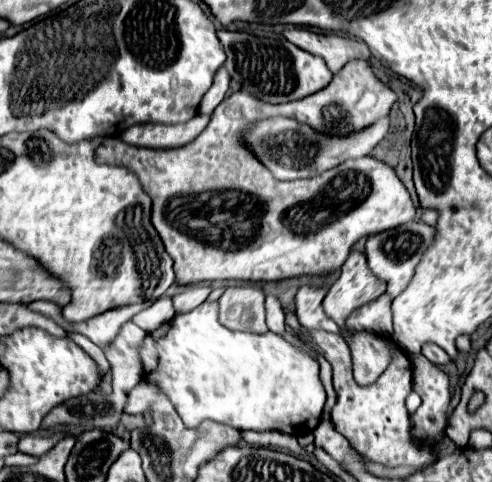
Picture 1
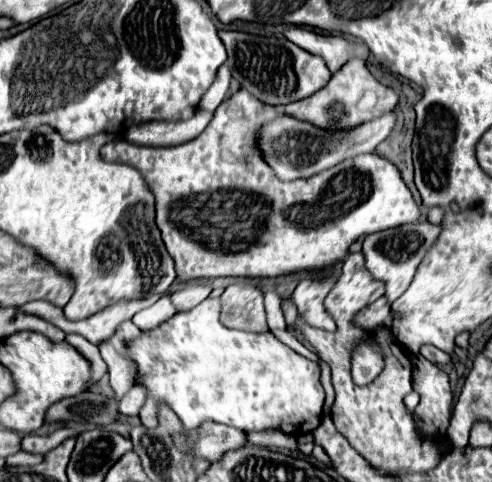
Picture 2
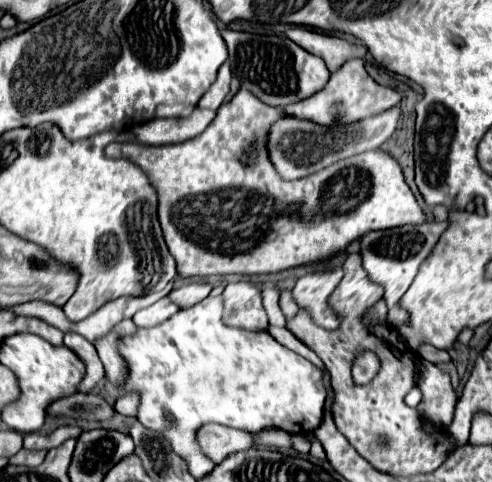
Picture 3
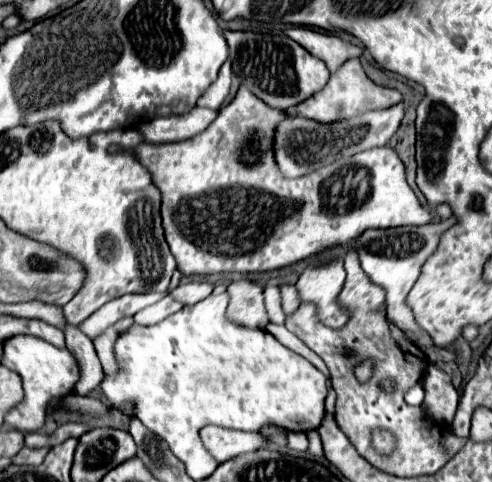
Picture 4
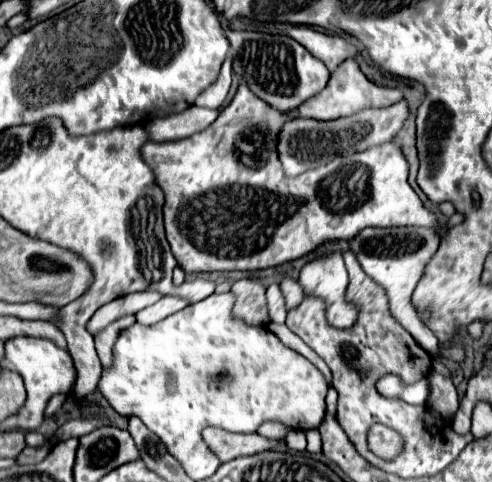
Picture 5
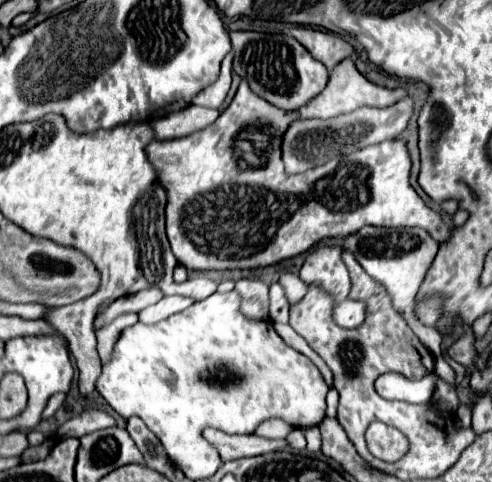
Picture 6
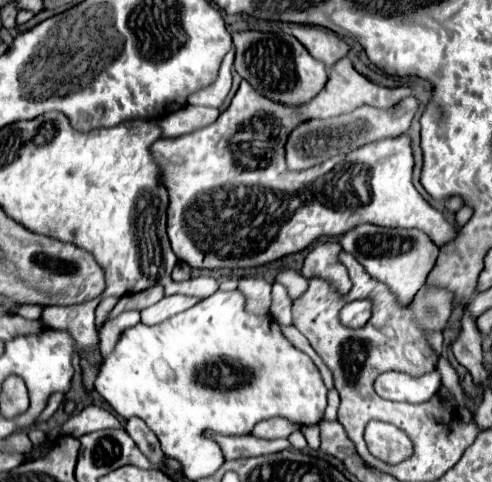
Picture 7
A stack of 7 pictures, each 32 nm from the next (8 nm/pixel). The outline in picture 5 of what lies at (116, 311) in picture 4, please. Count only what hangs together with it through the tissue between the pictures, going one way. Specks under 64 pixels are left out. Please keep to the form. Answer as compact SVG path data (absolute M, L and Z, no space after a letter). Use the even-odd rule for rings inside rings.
M144 290L144 292L136 292L136 294L126 294L126 296L120 296L108 304L104 304L90 320L88 320L88 326L86 330L96 336L98 332L102 332L108 324L112 324L114 320L122 318L122 316L128 316L128 314L136 314L140 312L142 308L158 302L162 298L160 292L156 290Z

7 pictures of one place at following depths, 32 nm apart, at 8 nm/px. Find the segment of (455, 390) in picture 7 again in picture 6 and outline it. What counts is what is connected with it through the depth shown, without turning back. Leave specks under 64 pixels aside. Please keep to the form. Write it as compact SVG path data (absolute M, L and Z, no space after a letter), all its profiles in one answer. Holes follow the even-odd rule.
M364 226L356 234L344 238L344 242L346 242L346 250L350 250L356 256L356 260L366 270L366 274L372 276L388 290L394 310L406 320L406 324L433 353L434 372L440 374L440 378L454 384L454 370L446 364L441 351L442 336L435 329L418 322L414 314L416 288L420 286L420 280L426 276L426 268L430 268L438 252L438 242L424 228L376 228L376 226Z

